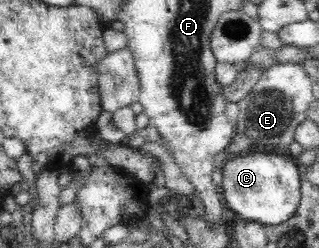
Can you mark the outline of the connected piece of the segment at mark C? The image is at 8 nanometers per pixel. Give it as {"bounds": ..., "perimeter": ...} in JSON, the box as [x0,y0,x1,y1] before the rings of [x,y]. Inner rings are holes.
{"bounds":[222,152,302,226],"perimeter":[[[274,152],[244,153],[244,157],[228,157],[222,167],[222,189],[226,207],[235,211],[239,218],[250,220],[264,225],[275,226],[290,219],[298,209],[301,200],[301,173],[302,168],[289,154]]]}

